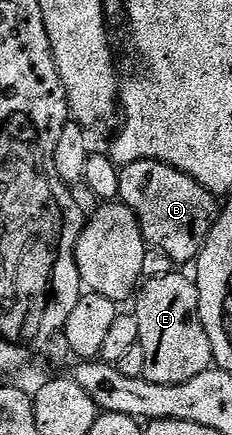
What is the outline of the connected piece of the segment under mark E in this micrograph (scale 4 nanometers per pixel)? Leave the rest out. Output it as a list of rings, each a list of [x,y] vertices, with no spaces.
[[[175,270],[164,278],[146,280],[136,296],[138,305],[132,308],[132,315],[136,317],[140,326],[138,344],[144,346],[144,376],[148,382],[157,384],[188,382],[188,378],[196,378],[196,374],[204,374],[214,364],[212,342],[208,342],[204,322],[198,313],[198,285],[191,277],[189,280],[188,277],[181,276],[180,272]]]

